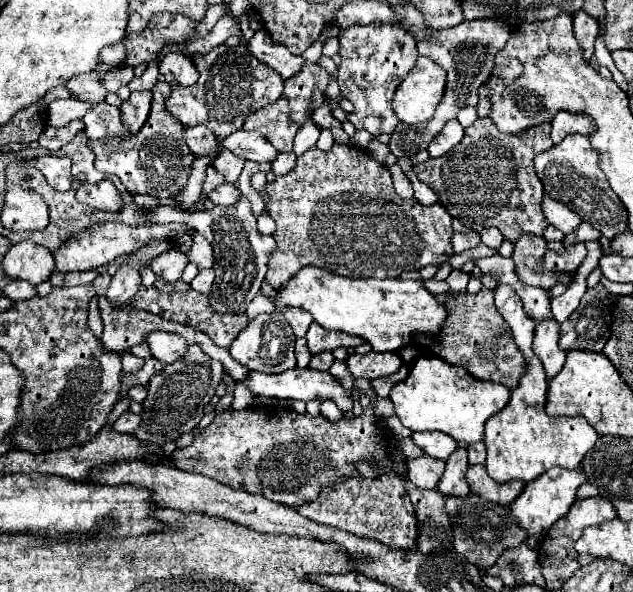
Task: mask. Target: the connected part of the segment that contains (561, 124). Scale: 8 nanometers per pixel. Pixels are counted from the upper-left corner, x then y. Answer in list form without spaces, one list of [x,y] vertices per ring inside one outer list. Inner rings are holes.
[[[561,110],[551,120],[551,124],[553,124],[551,140],[555,144],[559,144],[567,134],[583,134],[583,136],[589,136],[593,132],[593,122],[591,122],[589,116],[567,112],[567,110]]]

